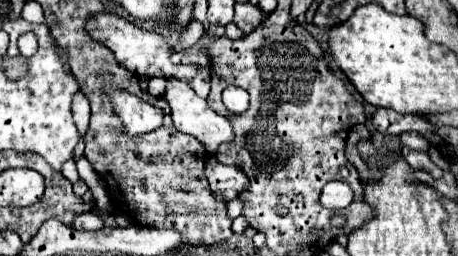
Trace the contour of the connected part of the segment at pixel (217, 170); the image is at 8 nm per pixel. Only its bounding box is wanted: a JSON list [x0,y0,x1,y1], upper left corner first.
[206,157,248,201]

